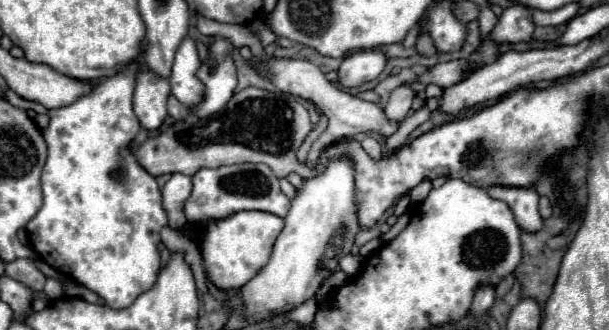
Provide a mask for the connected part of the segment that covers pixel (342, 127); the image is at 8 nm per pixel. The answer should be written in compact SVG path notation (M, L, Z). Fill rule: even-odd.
M269 59L269 69L271 69L271 83L283 91L283 93L291 93L295 97L301 97L301 99L307 99L307 101L313 101L321 113L327 115L329 119L329 125L327 129L321 133L321 137L313 143L311 151L309 151L309 157L307 157L307 165L313 169L315 163L317 163L317 157L321 153L321 149L325 149L327 145L343 139L343 137L355 137L359 133L367 133L367 131L377 131L385 137L393 135L399 127L399 123L391 123L383 109L377 107L375 103L367 103L367 101L361 101L357 99L355 95L349 95L347 91L341 91L337 85L329 83L325 79L325 75L321 73L319 67L315 67L313 63L309 61L303 61L303 59Z

